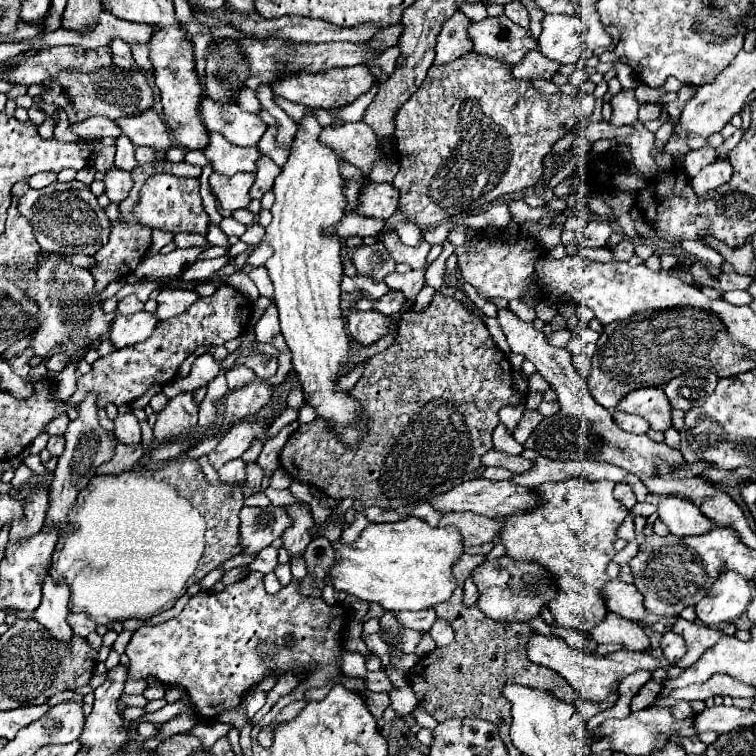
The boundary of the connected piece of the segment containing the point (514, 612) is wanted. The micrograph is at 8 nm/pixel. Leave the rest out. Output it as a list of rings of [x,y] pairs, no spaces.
[[[509,557],[483,561],[471,573],[479,589],[479,609],[493,621],[529,621],[539,615],[541,607],[555,597],[555,583],[549,571],[535,563],[521,563]]]

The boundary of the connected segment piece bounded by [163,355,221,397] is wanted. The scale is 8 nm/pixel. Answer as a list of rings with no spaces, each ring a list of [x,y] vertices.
[[[201,355],[201,357],[195,361],[195,365],[193,365],[189,377],[187,377],[187,379],[175,377],[173,383],[169,383],[169,385],[163,387],[163,393],[165,393],[167,397],[175,397],[175,395],[185,393],[185,391],[195,391],[195,389],[199,389],[201,385],[209,383],[215,375],[219,375],[219,371],[221,371],[221,361],[217,361],[213,355]]]

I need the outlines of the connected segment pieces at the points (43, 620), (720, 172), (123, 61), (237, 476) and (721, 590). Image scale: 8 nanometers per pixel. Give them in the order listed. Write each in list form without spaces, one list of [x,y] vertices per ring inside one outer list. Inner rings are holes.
[[[51,577],[45,579],[43,585],[43,599],[41,605],[37,607],[37,611],[33,613],[33,619],[39,621],[39,625],[43,625],[53,639],[61,641],[61,643],[71,643],[73,631],[67,625],[67,609],[69,603],[69,587],[67,585],[55,585]]]
[[[717,157],[717,161],[713,165],[707,165],[705,169],[701,169],[701,173],[697,173],[697,177],[693,177],[693,189],[697,195],[705,195],[711,189],[717,189],[721,185],[725,185],[731,179],[731,163],[727,157]]]
[[[113,39],[113,41],[109,43],[109,49],[111,49],[111,59],[113,59],[113,63],[115,63],[117,67],[121,67],[123,71],[133,69],[135,61],[133,61],[133,57],[131,57],[131,49],[129,49],[129,45],[127,45],[125,41],[121,41],[121,39]]]
[[[233,459],[233,461],[225,463],[217,473],[219,473],[219,479],[223,483],[245,481],[245,461],[243,459]]]
[[[721,573],[709,593],[695,605],[697,619],[707,627],[721,627],[745,613],[753,597],[749,581],[739,573]]]

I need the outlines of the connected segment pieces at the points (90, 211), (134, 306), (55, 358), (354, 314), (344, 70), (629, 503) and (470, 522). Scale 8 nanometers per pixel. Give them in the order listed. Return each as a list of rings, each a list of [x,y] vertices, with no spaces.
[[[79,181],[71,183],[51,183],[45,189],[27,189],[17,201],[17,211],[29,219],[35,229],[37,243],[43,251],[59,251],[65,255],[95,255],[111,233],[111,223],[105,211],[99,207],[97,197]]]
[[[129,295],[129,297],[125,297],[125,299],[121,299],[121,301],[119,301],[117,311],[119,311],[121,315],[131,315],[131,313],[143,311],[143,303],[141,303],[135,295]]]
[[[65,353],[53,355],[46,363],[46,368],[50,372],[59,373],[66,367],[67,361],[69,361],[69,357]]]
[[[351,309],[347,329],[349,329],[353,341],[363,347],[371,347],[385,335],[395,335],[395,331],[391,327],[391,317],[381,315],[373,309],[365,311],[365,313]]]
[[[355,65],[355,67],[337,67],[331,69],[327,73],[297,73],[291,77],[285,77],[283,81],[277,81],[273,85],[273,93],[291,101],[291,103],[299,103],[307,105],[311,109],[333,109],[333,105],[345,107],[351,101],[355,101],[359,95],[367,93],[373,85],[375,77],[373,73],[369,75],[369,69],[365,65]]]
[[[617,483],[615,485],[615,491],[613,491],[613,495],[617,497],[617,501],[621,501],[623,506],[627,509],[631,509],[637,501],[635,501],[635,495],[633,495],[633,491],[631,491],[631,487],[629,485],[625,485],[625,483]]]
[[[445,513],[437,525],[439,527],[445,527],[445,525],[457,527],[465,545],[489,543],[493,537],[497,537],[497,533],[501,529],[499,521],[477,515],[477,513]]]

